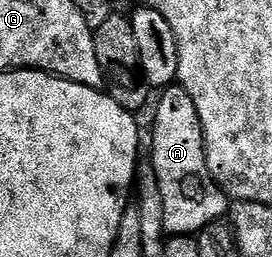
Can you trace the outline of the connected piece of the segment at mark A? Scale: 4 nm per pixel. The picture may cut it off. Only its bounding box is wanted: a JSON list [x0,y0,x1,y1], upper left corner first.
[150,84,230,236]

